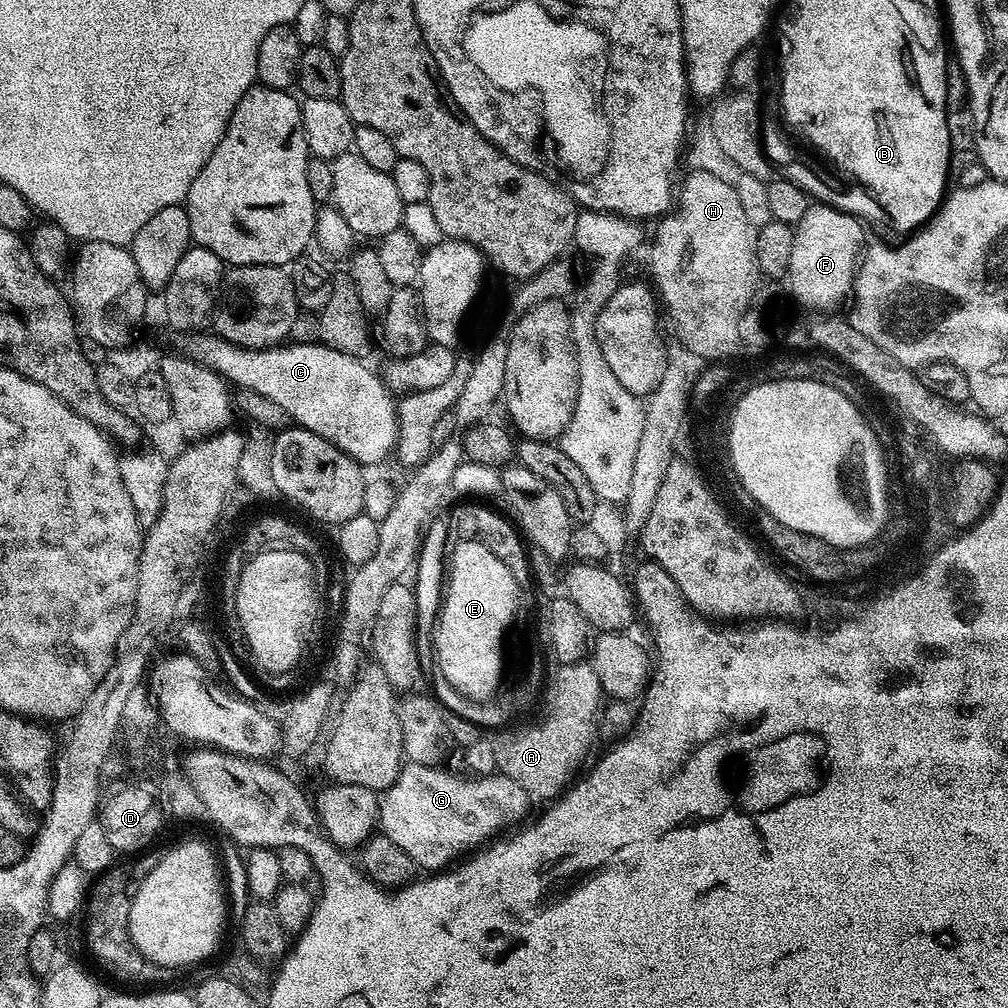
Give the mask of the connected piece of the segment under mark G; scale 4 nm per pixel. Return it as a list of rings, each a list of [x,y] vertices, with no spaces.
[[[405,763],[392,787],[385,788],[379,797],[379,831],[406,850],[420,870],[445,869],[461,854],[477,849],[504,830],[499,828],[515,825],[515,820],[526,815],[530,807],[526,790],[514,778],[493,774],[463,780],[442,769],[431,764]]]

